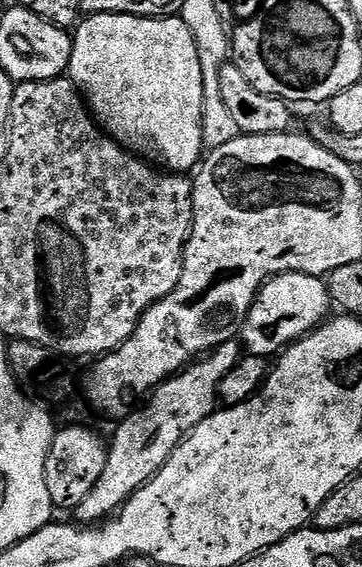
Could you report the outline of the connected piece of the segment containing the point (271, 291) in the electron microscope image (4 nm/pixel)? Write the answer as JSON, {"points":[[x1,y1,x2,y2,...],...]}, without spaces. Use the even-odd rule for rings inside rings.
{"points":[[284,272,281,276,272,277,257,293,257,301,245,320,240,339,252,355,276,357,326,323,330,315,329,308,329,286,322,277,308,276,302,272]]}

